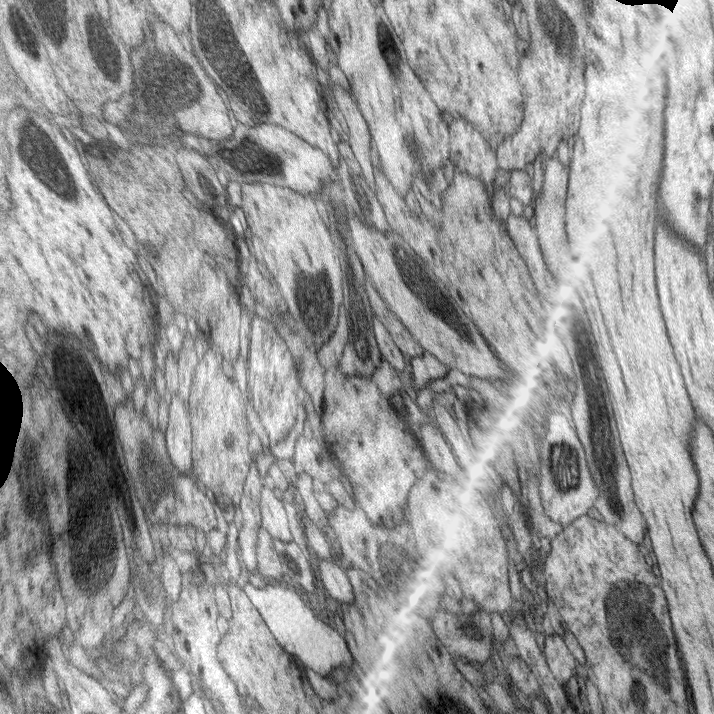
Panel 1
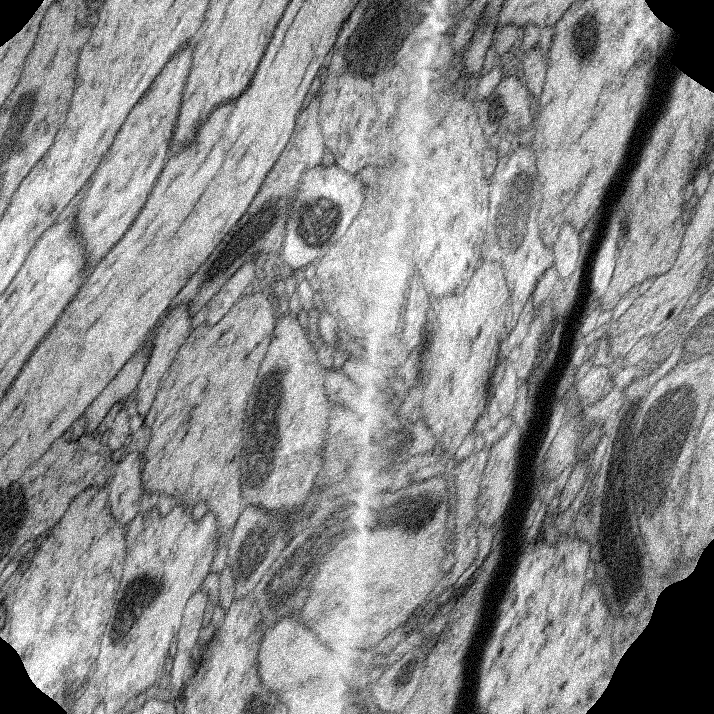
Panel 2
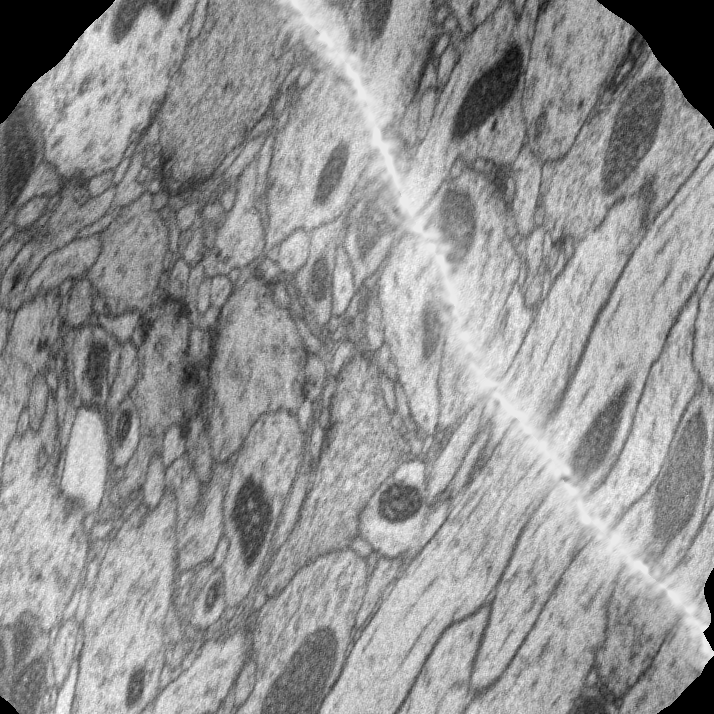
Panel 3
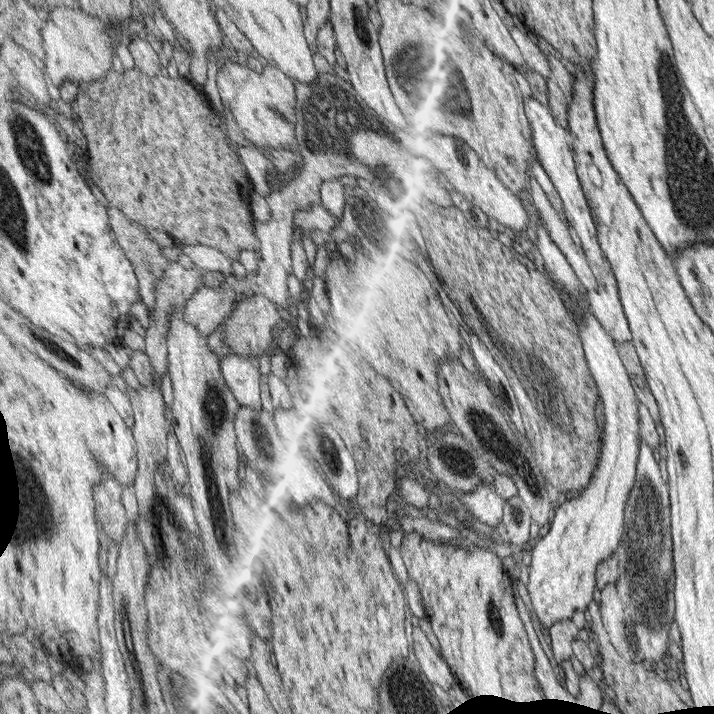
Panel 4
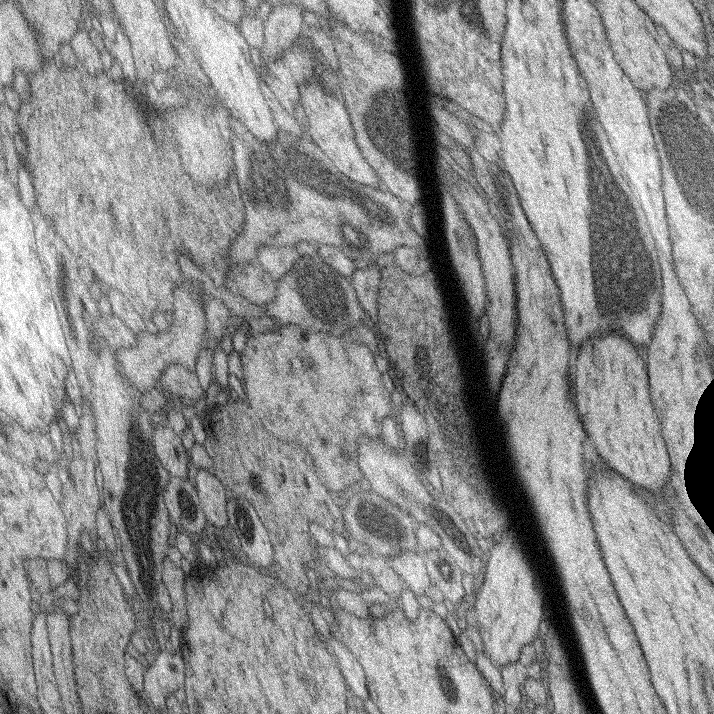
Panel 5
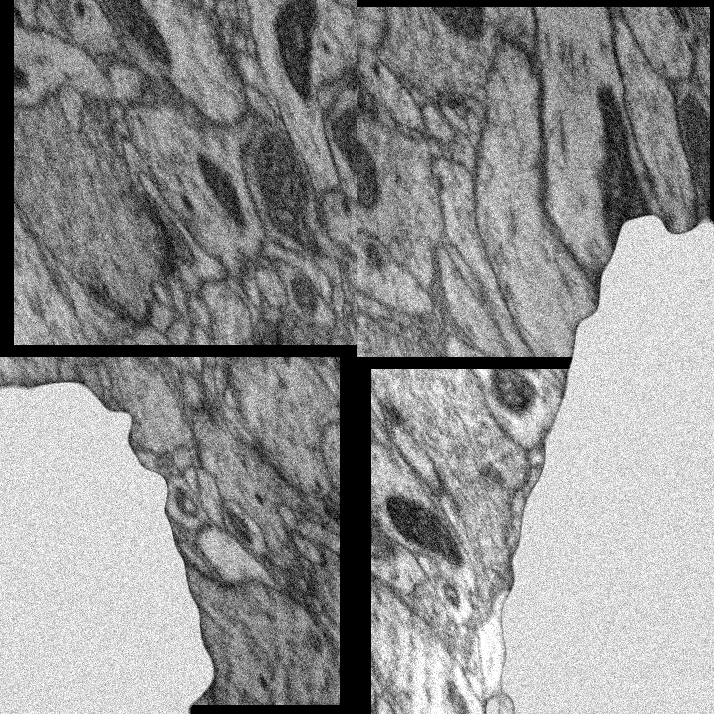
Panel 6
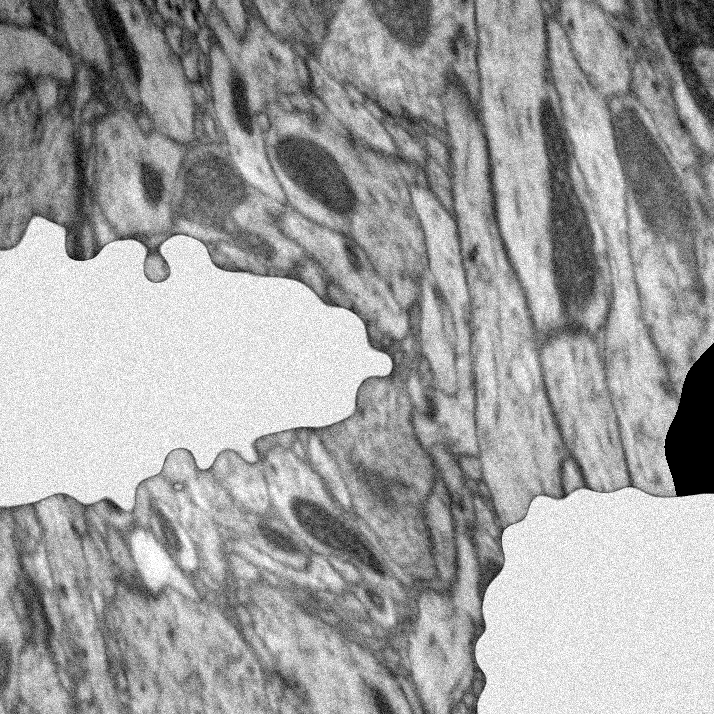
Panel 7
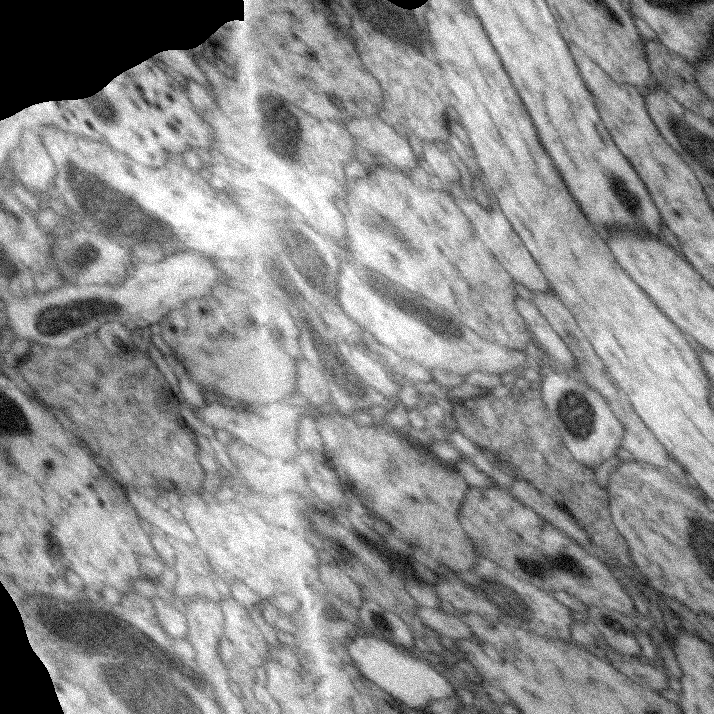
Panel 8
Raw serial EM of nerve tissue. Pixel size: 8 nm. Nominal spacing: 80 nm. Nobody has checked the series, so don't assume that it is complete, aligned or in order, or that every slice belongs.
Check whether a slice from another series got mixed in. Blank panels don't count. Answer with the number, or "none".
none

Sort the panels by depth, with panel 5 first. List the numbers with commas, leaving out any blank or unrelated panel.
5, 4, 7, 6, 3, 8, 2, 1

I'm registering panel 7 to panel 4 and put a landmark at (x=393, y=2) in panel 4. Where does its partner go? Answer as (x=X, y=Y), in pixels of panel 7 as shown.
(x=268, y=98)

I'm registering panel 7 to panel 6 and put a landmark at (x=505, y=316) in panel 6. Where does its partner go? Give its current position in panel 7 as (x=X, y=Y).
(x=468, y=359)

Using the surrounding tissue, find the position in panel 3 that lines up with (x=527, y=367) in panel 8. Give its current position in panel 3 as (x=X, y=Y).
(x=421, y=445)

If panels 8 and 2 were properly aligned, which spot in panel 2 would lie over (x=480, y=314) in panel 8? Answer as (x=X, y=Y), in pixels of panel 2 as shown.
(x=240, y=361)

